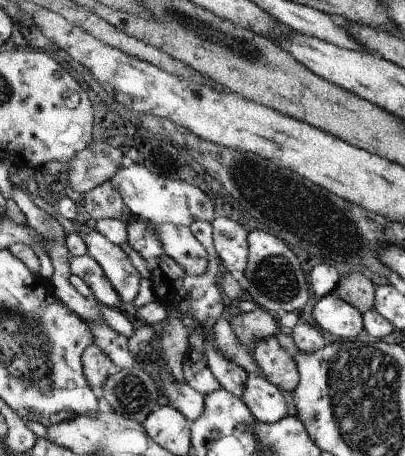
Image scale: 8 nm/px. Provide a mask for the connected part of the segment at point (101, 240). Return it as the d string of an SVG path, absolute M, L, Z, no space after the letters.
M84 227L80 236L88 248L87 256L98 262L121 302L129 306L138 296L141 275L133 268L128 254L97 231Z

